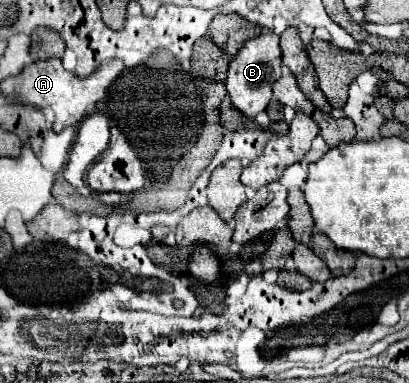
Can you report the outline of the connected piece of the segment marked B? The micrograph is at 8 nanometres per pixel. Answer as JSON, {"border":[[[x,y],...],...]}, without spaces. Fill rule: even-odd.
{"border":[[[267,33],[267,35],[259,35],[251,41],[247,41],[239,53],[233,57],[233,61],[229,63],[229,71],[227,71],[227,93],[231,97],[231,103],[247,117],[255,117],[257,113],[265,111],[267,103],[271,101],[271,93],[273,93],[273,85],[275,81],[281,77],[281,49],[279,49],[279,35],[275,33]]]}

